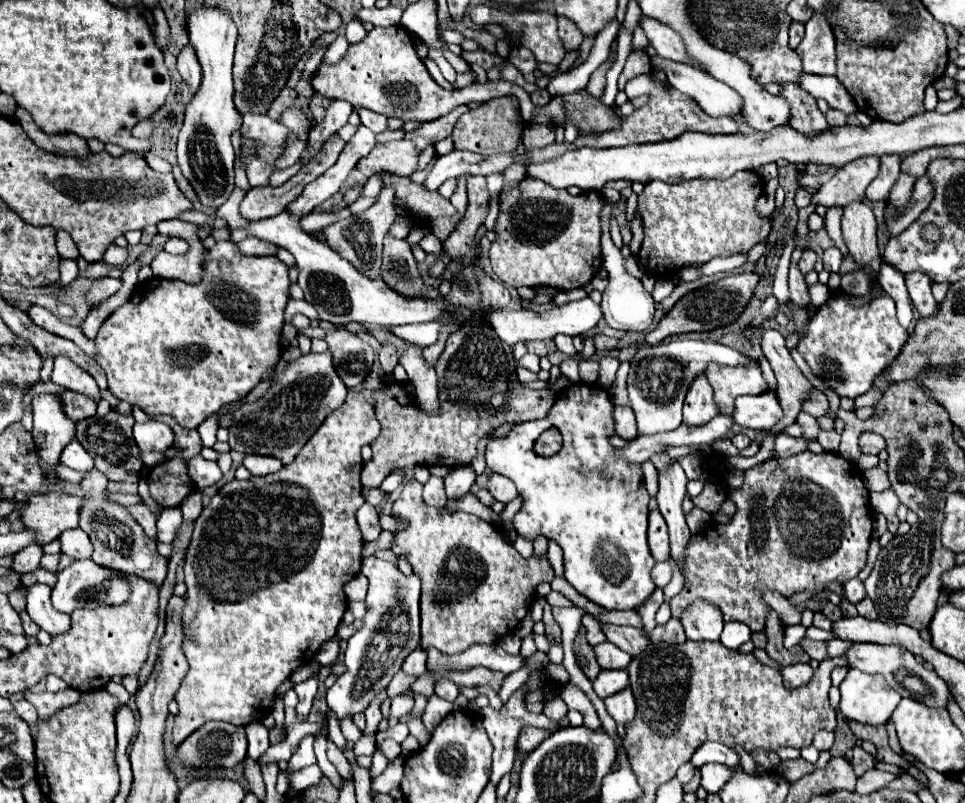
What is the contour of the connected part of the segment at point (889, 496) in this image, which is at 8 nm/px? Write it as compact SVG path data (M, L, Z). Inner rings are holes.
M884 490L884 492L872 492L870 494L870 506L874 512L882 512L888 520L888 530L896 534L896 530L892 530L892 526L898 526L898 518L896 518L896 508L898 508L900 500L892 490Z

